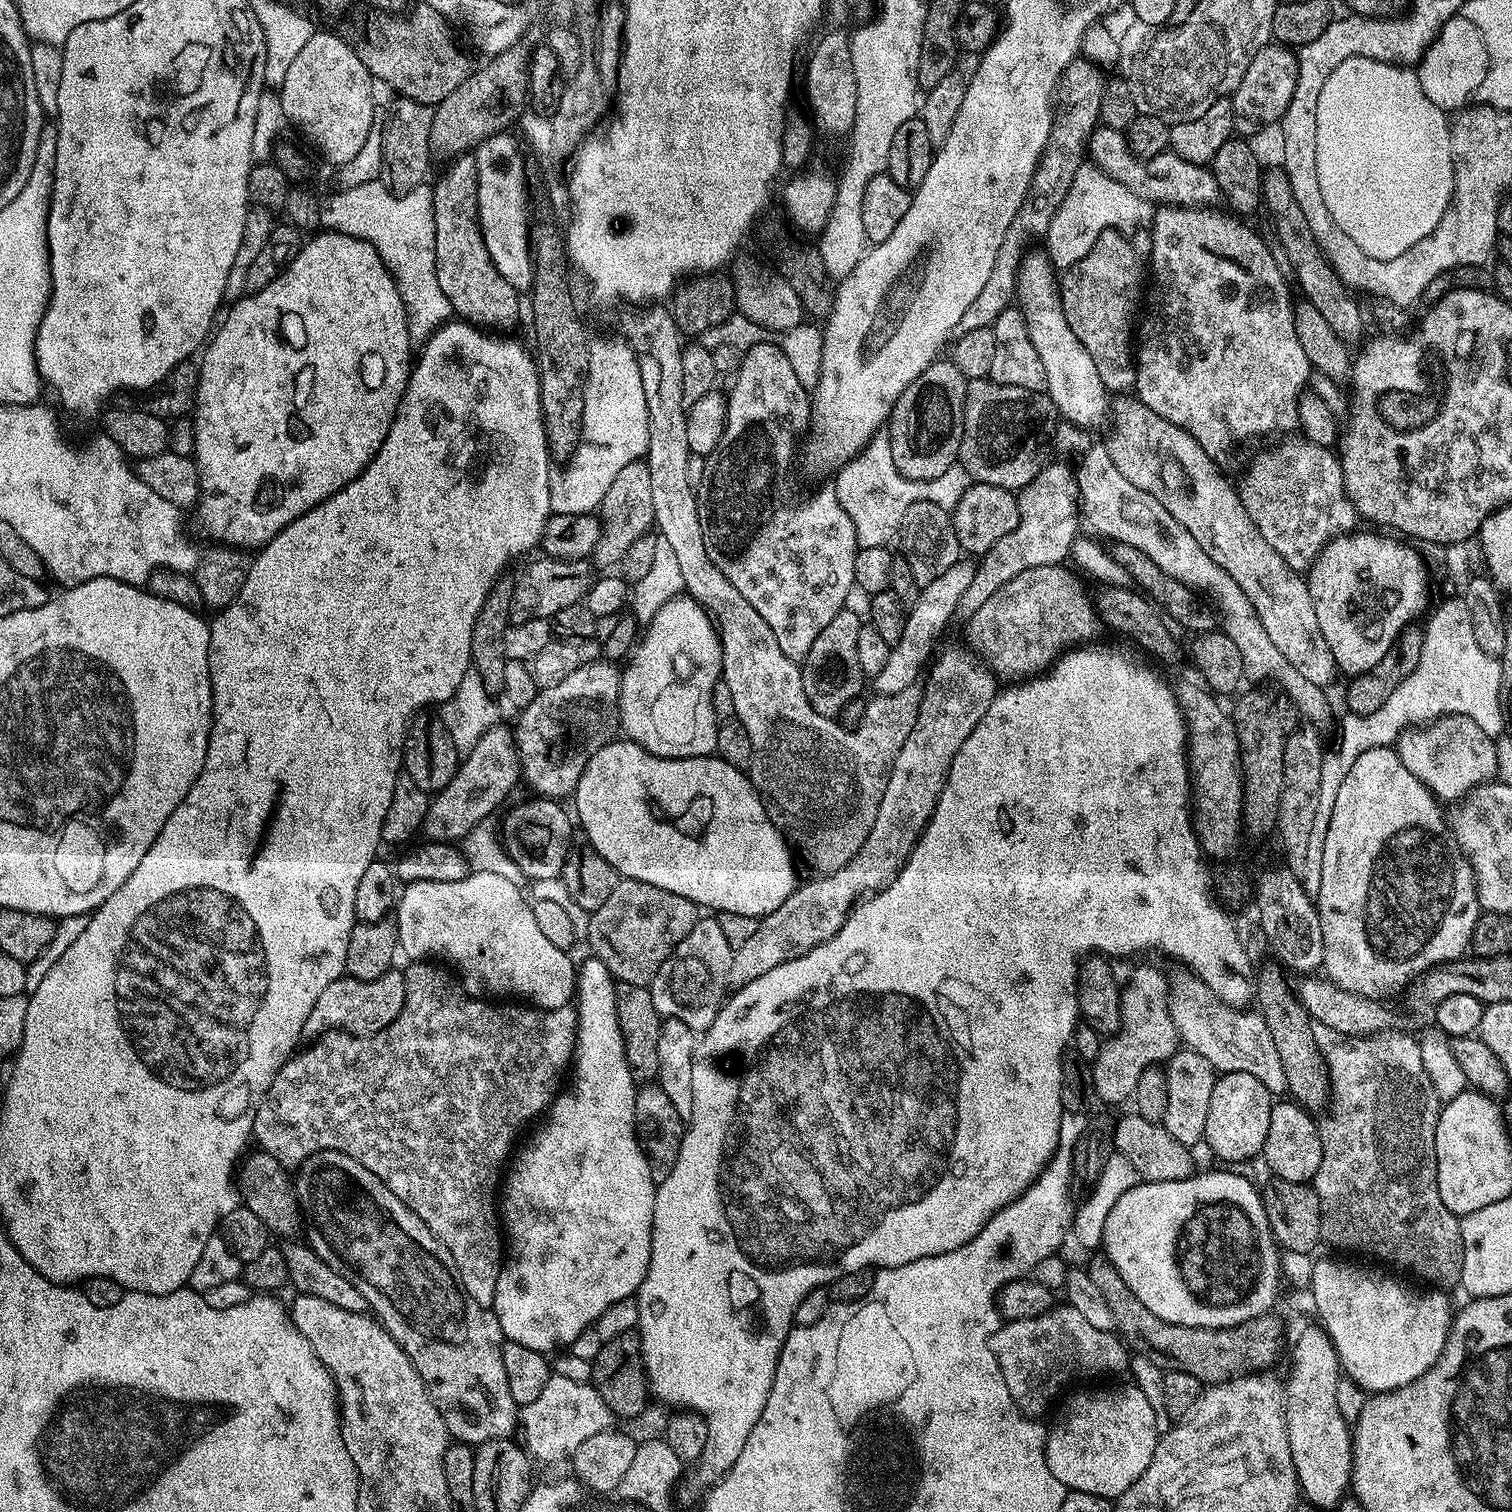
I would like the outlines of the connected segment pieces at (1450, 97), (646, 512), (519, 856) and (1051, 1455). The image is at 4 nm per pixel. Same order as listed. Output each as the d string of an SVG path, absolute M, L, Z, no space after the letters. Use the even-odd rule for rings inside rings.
M1457 14L1441 25L1420 58L1416 73L1426 96L1445 112L1454 112L1465 107L1468 98L1484 84L1488 64L1482 32L1469 19Z
M643 459L630 462L630 466L622 466L622 470L618 470L614 482L610 482L610 490L606 490L606 498L602 498L598 520L602 525L602 531L594 549L594 560L596 558L597 565L619 565L631 544L640 537L649 535L654 524L650 502L650 470Z
M531 798L525 804L520 804L517 808L512 808L508 812L508 817L504 820L504 836L502 832L502 843L505 852L509 853L517 866L524 871L525 877L529 881L540 879L558 879L565 875L564 863L569 863L570 852L568 856L568 847L572 844L572 824L574 828L574 820L568 812L563 808L563 803L557 802L552 798Z
M1134 1382L1128 1384L1120 1384L1117 1388L1092 1388L1089 1392L1076 1392L1064 1404L1064 1413L1056 1420L1053 1428L1049 1427L1046 1432L1044 1441L1044 1453L1046 1454L1046 1462L1050 1474L1054 1474L1054 1478L1058 1478L1058 1482L1064 1484L1065 1489L1073 1492L1085 1492L1086 1494L1098 1494L1102 1498L1115 1501L1117 1496L1122 1495L1126 1490L1130 1490L1130 1486L1134 1486L1134 1482L1138 1482L1138 1478L1142 1478L1142 1473L1146 1471L1146 1466L1150 1466L1150 1462L1154 1458L1154 1450L1156 1449L1156 1441L1158 1433L1156 1431L1156 1423L1154 1422L1154 1410L1150 1407L1150 1401L1147 1400L1146 1394L1142 1394L1142 1390Z

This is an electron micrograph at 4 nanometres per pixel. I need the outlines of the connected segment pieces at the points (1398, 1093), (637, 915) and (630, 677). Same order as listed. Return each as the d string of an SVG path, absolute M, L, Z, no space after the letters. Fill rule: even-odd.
M1316 1022L1313 1023L1312 1029L1314 1030L1314 1042L1318 1042L1318 1050L1322 1054L1322 1058L1328 1067L1328 1082L1330 1085L1330 1108L1332 1106L1332 1121L1329 1124L1321 1123L1319 1125L1320 1141L1322 1142L1322 1162L1318 1166L1316 1176L1310 1181L1313 1188L1316 1189L1318 1194L1318 1202L1320 1203L1320 1217L1322 1218L1322 1226L1320 1227L1320 1238L1325 1245L1329 1244L1332 1248L1341 1248L1341 1253L1352 1254L1348 1252L1357 1252L1360 1256L1373 1256L1376 1260L1381 1260L1384 1264L1389 1264L1392 1269L1397 1273L1405 1272L1408 1276L1413 1276L1416 1281L1424 1286L1431 1286L1436 1290L1449 1290L1448 1288L1456 1288L1460 1283L1460 1275L1462 1274L1462 1262L1464 1261L1464 1247L1462 1246L1462 1230L1460 1229L1461 1217L1456 1216L1446 1206L1446 1202L1442 1202L1442 1194L1438 1194L1438 1170L1436 1169L1436 1151L1434 1150L1434 1134L1436 1133L1436 1123L1440 1117L1440 1110L1442 1101L1434 1094L1434 1090L1430 1086L1430 1078L1426 1074L1426 1070L1422 1066L1422 1050L1420 1049L1419 1039L1415 1035L1406 1032L1382 1032L1374 1036L1347 1036L1338 1030L1332 1030L1330 1026Z
M621 878L618 886L610 893L610 898L598 906L598 910L588 918L586 941L592 947L591 955L601 960L608 967L608 973L623 984L651 985L656 977L658 966L671 954L694 930L697 920L701 919L701 909L690 898L682 898L682 894L670 894L670 890L658 890L658 886L650 886L650 882L638 882Z
M683 598L684 600L665 599L661 603L660 608L653 614L651 620L647 621L645 630L636 640L630 655L627 657L626 663L623 665L620 673L620 698L618 701L618 713L620 712L620 728L627 739L632 740L638 746L642 746L650 754L655 756L664 756L668 760L677 760L678 758L690 758L691 756L710 756L716 750L716 729L718 721L714 714L714 706L712 705L712 691L716 684L722 680L722 654L723 647L719 640L719 633L716 626L710 621L708 614L691 598Z

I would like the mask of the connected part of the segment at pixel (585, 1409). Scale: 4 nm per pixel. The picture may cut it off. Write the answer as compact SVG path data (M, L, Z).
M549 1375L546 1387L534 1402L521 1407L518 1414L524 1446L531 1457L544 1462L570 1458L582 1442L591 1435L609 1431L616 1422L616 1415L591 1383L573 1382L570 1378Z

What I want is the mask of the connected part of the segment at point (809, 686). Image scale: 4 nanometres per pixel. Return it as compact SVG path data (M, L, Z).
M848 606L834 614L834 618L823 627L822 634L814 638L814 644L800 664L802 690L806 692L810 706L822 718L839 717L842 706L861 695L860 687L866 683L864 671L858 666L858 630L861 623L862 617L851 612Z

